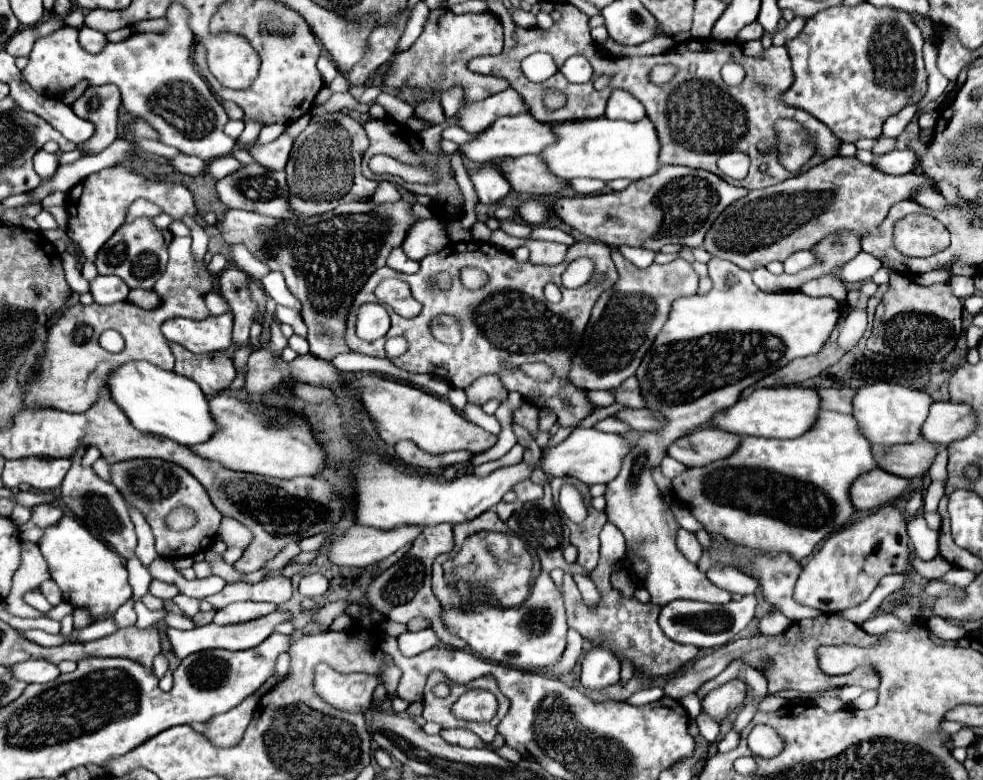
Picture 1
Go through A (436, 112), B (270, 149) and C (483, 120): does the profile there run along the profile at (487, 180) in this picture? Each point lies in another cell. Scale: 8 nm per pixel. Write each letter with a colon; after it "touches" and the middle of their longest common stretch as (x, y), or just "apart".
A: apart
B: apart
C: apart

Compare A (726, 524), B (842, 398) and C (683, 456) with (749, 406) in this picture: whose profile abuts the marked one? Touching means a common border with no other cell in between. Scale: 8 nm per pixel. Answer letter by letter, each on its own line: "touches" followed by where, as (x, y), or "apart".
A: touches (784, 438)
B: touches (819, 398)
C: touches (725, 431)

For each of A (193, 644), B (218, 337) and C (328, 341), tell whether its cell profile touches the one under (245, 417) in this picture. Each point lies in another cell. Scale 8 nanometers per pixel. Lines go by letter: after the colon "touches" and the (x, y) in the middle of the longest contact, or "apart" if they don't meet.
A: apart
B: apart
C: apart

